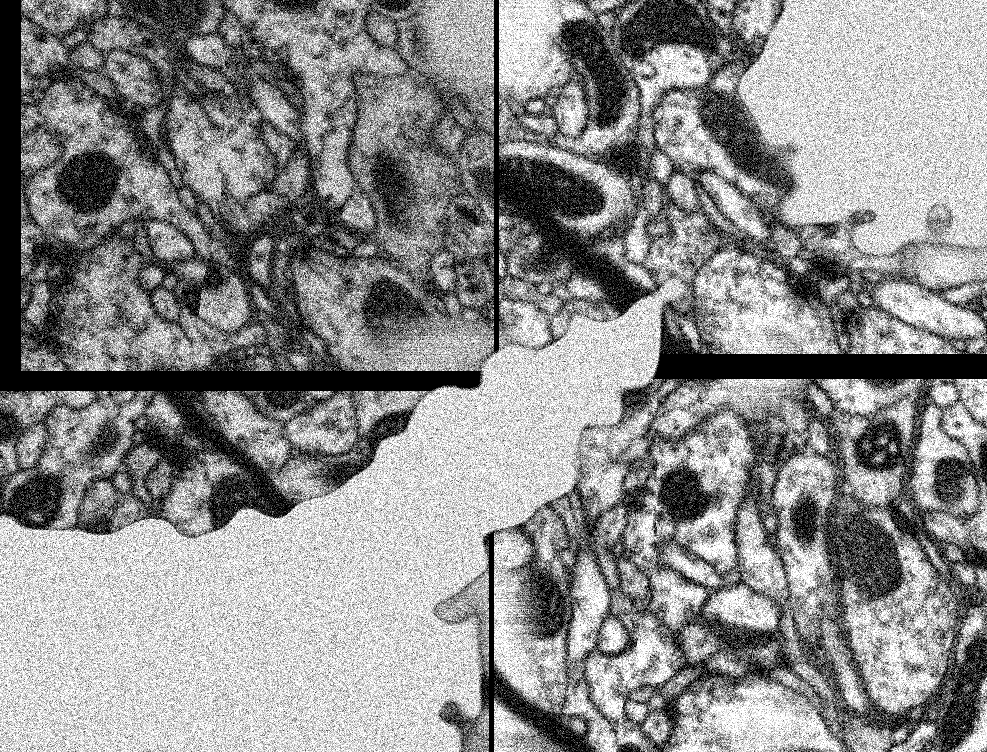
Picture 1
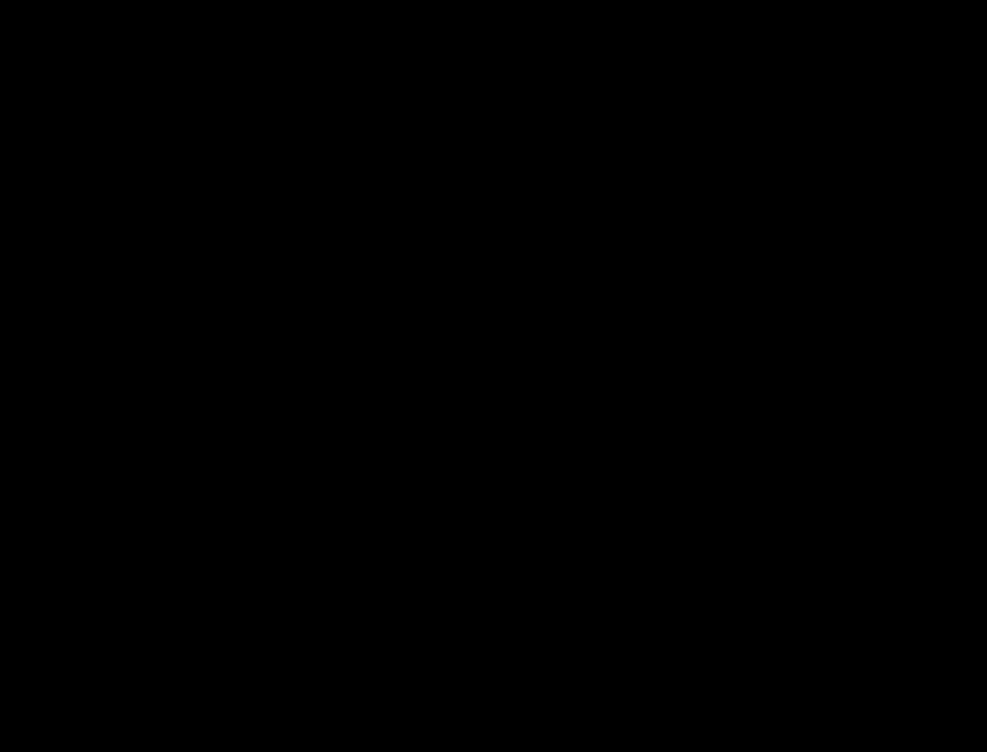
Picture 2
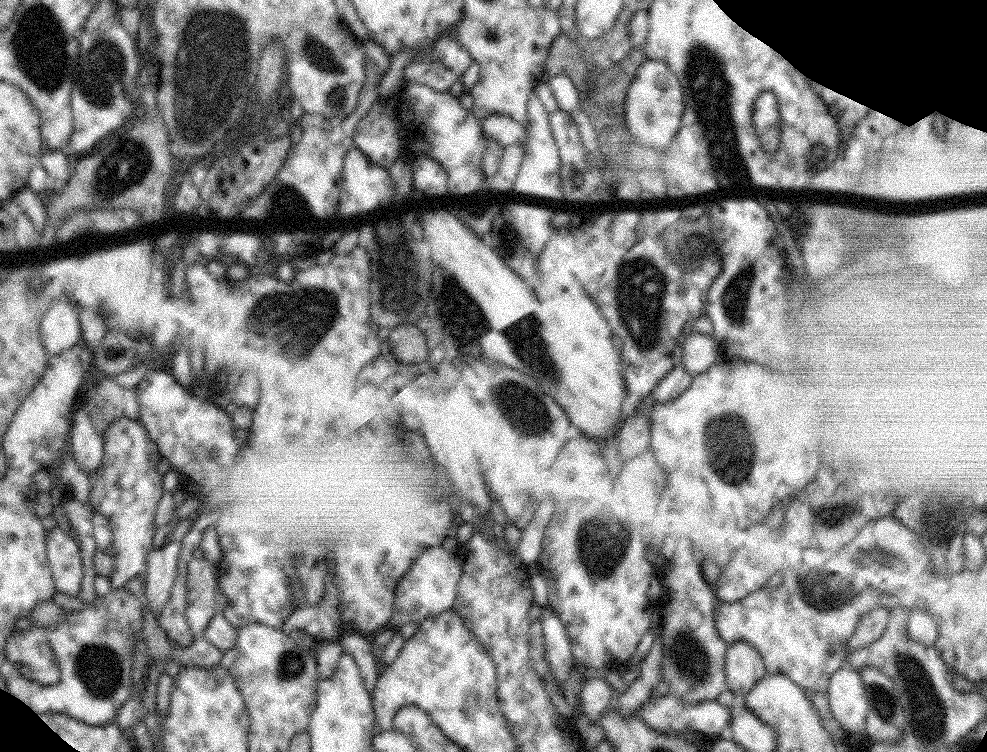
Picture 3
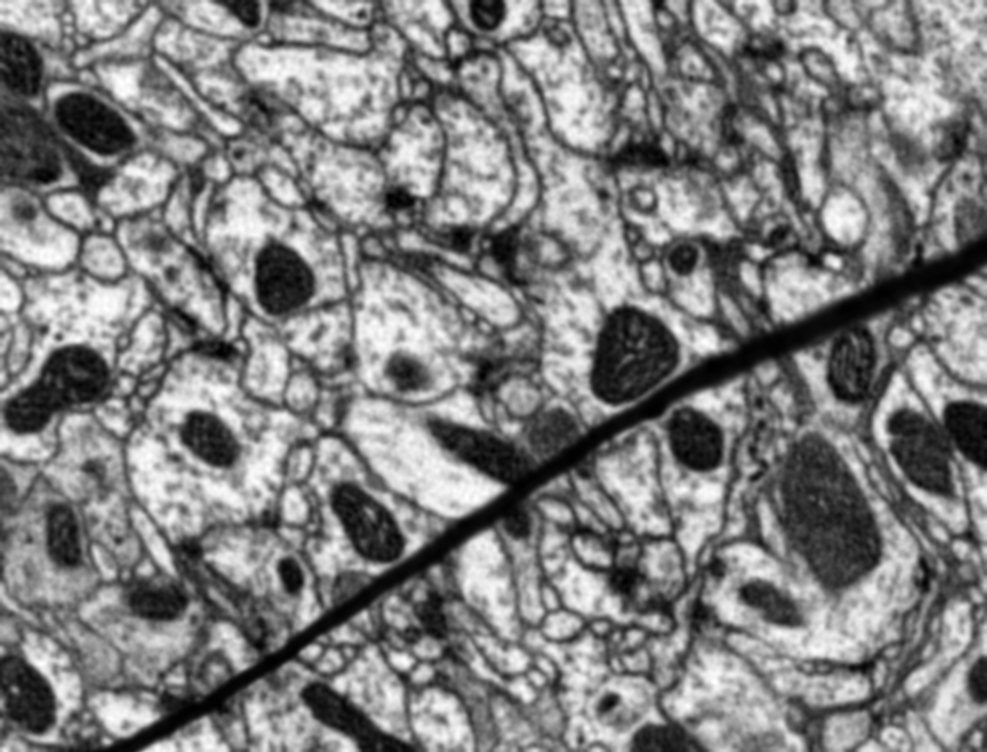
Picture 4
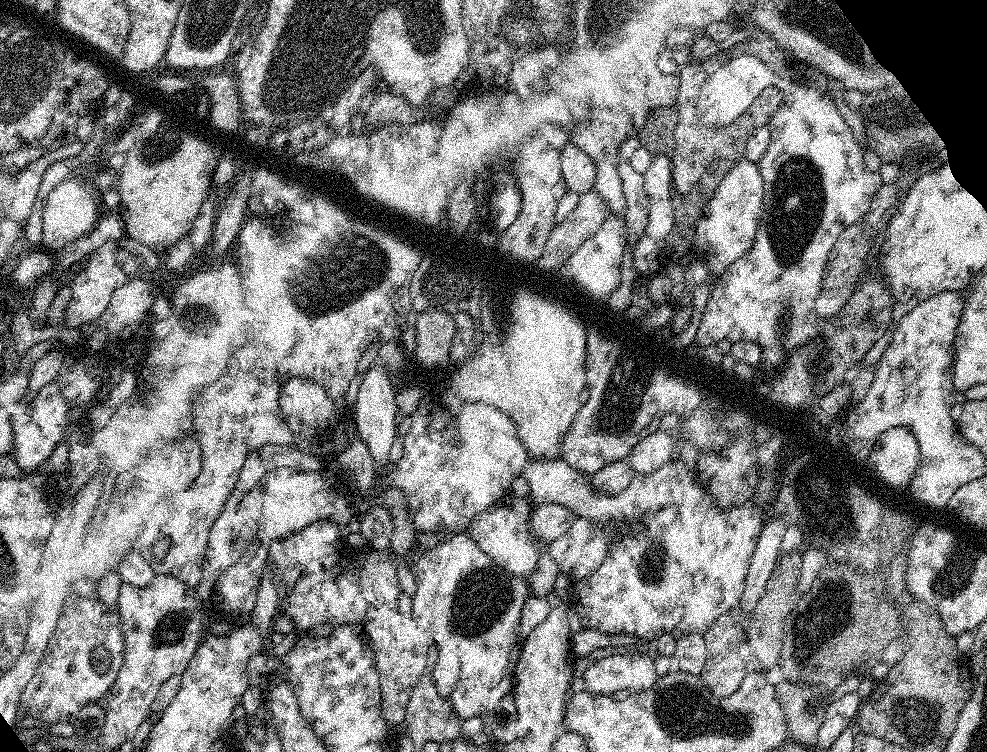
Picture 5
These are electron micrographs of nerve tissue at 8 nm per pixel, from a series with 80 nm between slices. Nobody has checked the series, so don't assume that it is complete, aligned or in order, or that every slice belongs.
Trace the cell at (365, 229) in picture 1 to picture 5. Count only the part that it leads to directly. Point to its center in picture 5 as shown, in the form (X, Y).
(69, 212)

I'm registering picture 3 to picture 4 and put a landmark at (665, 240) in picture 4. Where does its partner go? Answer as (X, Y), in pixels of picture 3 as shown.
(217, 410)

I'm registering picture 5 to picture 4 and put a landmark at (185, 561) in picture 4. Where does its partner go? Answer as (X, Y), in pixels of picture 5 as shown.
(771, 500)

